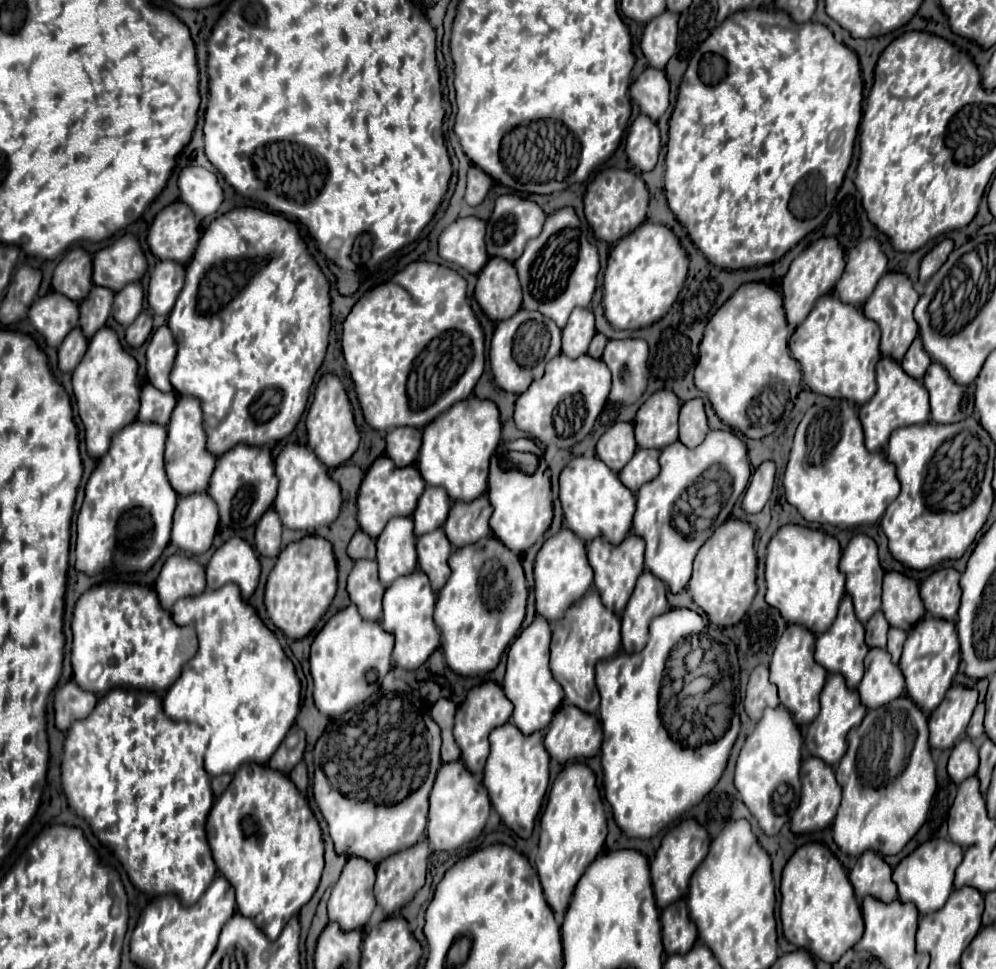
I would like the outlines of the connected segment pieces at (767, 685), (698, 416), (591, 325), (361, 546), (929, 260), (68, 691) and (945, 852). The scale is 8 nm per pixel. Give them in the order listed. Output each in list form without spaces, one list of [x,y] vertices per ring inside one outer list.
[[[757,666],[751,672],[747,684],[745,712],[753,722],[759,722],[765,708],[777,708],[777,706],[779,706],[779,698],[777,698],[777,690],[773,690],[773,684],[769,682],[769,668]]]
[[[699,398],[693,402],[685,402],[679,414],[679,440],[687,448],[697,448],[707,434],[709,434],[709,426],[707,426],[703,402]]]
[[[573,310],[569,326],[563,330],[563,354],[569,358],[579,358],[587,354],[595,330],[595,316],[591,310]]]
[[[355,532],[347,546],[347,554],[351,560],[373,560],[375,558],[375,540],[365,532]]]
[[[943,240],[943,242],[939,242],[939,244],[923,258],[921,270],[919,270],[919,282],[921,282],[921,284],[925,284],[925,282],[945,264],[947,256],[951,254],[951,250],[953,250],[953,242],[951,242],[951,240]]]
[[[73,680],[57,690],[53,708],[55,708],[55,726],[61,732],[67,732],[75,720],[87,718],[97,704],[97,696],[81,690]]]
[[[929,840],[921,844],[913,854],[909,854],[905,860],[899,862],[899,866],[893,870],[893,882],[899,888],[899,900],[901,902],[913,902],[921,916],[933,914],[941,910],[953,892],[953,878],[957,866],[963,862],[963,850],[961,846],[953,846],[949,840]]]

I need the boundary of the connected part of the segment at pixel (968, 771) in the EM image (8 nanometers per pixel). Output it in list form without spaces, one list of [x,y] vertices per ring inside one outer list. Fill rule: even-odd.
[[[963,738],[953,746],[951,758],[949,758],[949,776],[955,784],[961,784],[969,776],[975,776],[979,768],[979,754],[977,754],[977,742],[971,738]]]

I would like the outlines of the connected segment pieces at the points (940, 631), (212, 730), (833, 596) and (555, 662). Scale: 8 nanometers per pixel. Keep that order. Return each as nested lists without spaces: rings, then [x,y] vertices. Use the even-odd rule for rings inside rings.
[[[925,618],[907,636],[903,656],[899,662],[899,668],[905,676],[907,684],[907,696],[925,712],[931,714],[943,700],[945,692],[953,684],[953,676],[957,674],[961,662],[959,654],[959,638],[953,622],[945,620],[935,620],[935,618]]]
[[[233,584],[219,590],[205,590],[201,598],[183,598],[177,602],[177,606],[173,606],[171,616],[179,626],[195,626],[199,650],[183,666],[183,672],[175,684],[163,694],[163,712],[175,722],[187,720],[189,724],[209,730],[211,742],[205,754],[205,770],[209,776],[233,776],[245,762],[267,764],[299,714],[301,684],[295,674],[295,666],[285,656],[279,640],[261,622],[257,612],[241,598],[237,586]]]
[[[795,524],[783,526],[767,546],[765,600],[777,608],[789,624],[799,624],[815,636],[823,634],[833,624],[845,594],[845,574],[837,568],[839,558],[841,546],[833,536]]]
[[[591,590],[569,614],[553,624],[551,640],[551,672],[565,690],[565,700],[587,714],[599,710],[599,692],[595,686],[595,664],[613,658],[621,650],[621,624],[619,618],[607,610],[595,590]]]

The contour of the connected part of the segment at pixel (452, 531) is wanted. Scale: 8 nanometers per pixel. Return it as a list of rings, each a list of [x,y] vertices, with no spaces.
[[[481,496],[469,504],[455,502],[453,510],[449,512],[449,518],[443,526],[449,542],[453,548],[465,548],[471,544],[477,544],[481,538],[491,534],[489,518],[493,514],[493,508],[487,500],[487,496]]]

